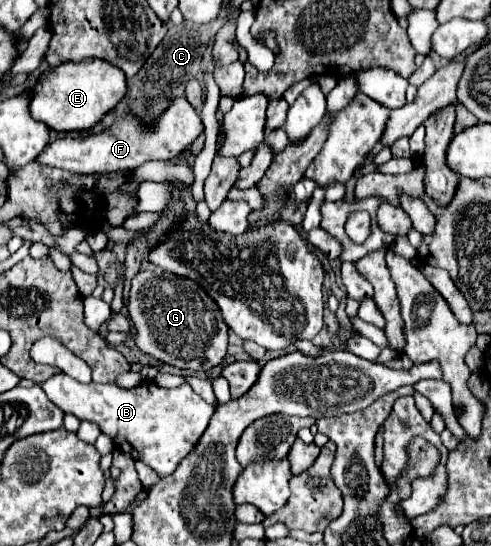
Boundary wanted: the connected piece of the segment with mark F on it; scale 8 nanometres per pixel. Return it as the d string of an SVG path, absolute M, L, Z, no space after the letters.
M176 97L154 121L142 121L134 111L126 111L126 115L120 115L112 127L96 135L56 139L54 143L50 143L50 147L46 147L46 151L42 151L42 155L38 155L38 161L72 173L134 171L146 161L172 159L180 151L188 149L202 133L202 129L204 125L196 109L186 101L186 97Z

